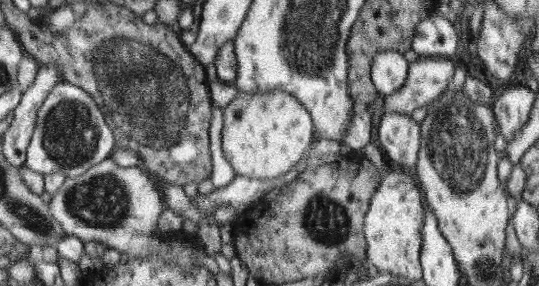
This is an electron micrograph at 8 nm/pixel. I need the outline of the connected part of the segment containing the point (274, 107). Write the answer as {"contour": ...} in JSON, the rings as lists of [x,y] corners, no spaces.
{"contour":[[[280,89],[266,93],[238,91],[224,109],[222,152],[235,175],[273,180],[293,170],[302,160],[313,142],[314,129],[312,115],[294,95]]]}

